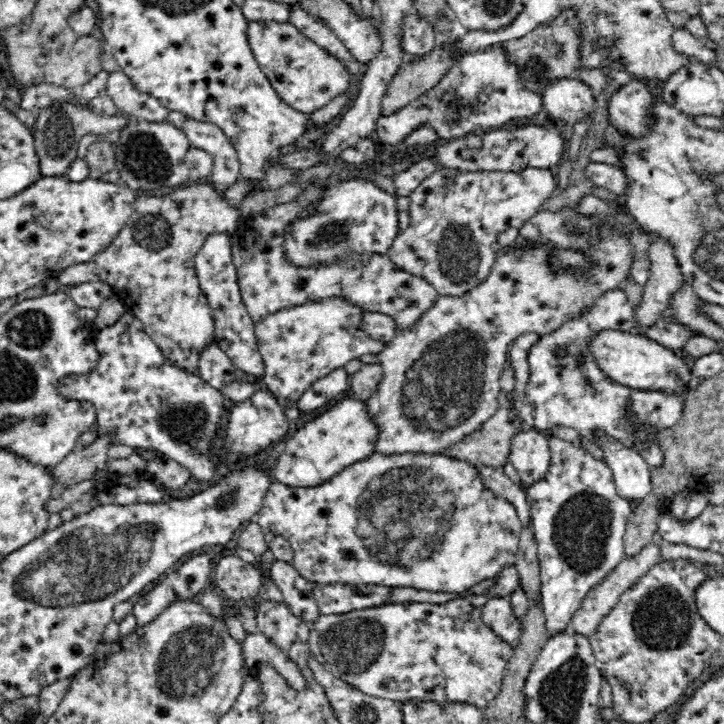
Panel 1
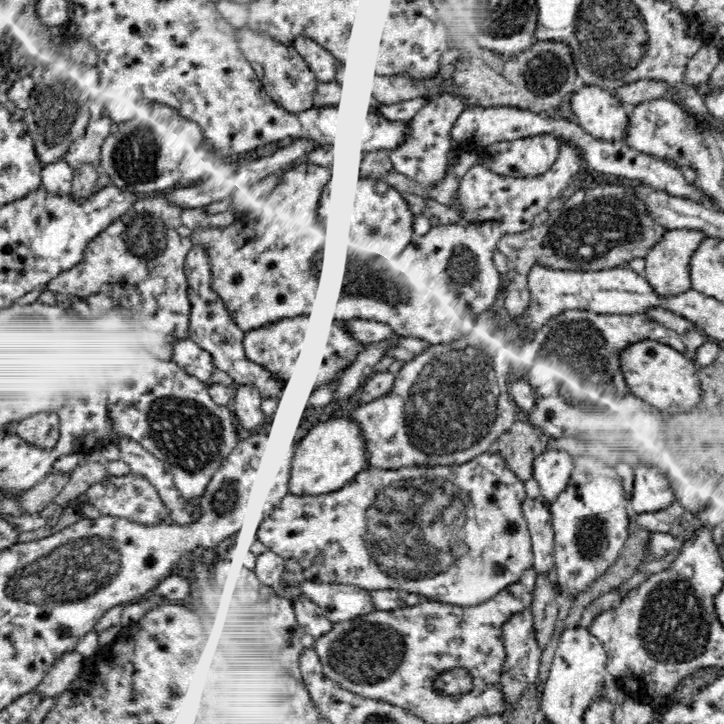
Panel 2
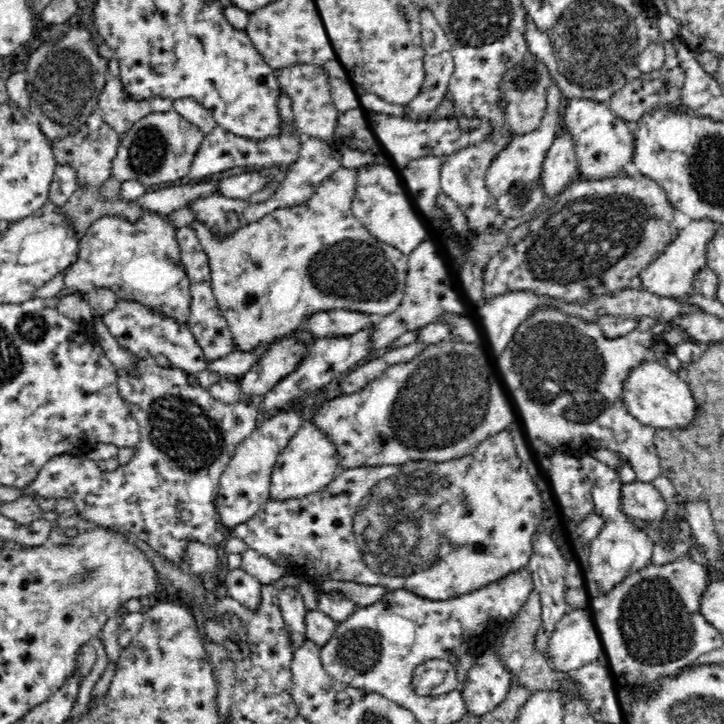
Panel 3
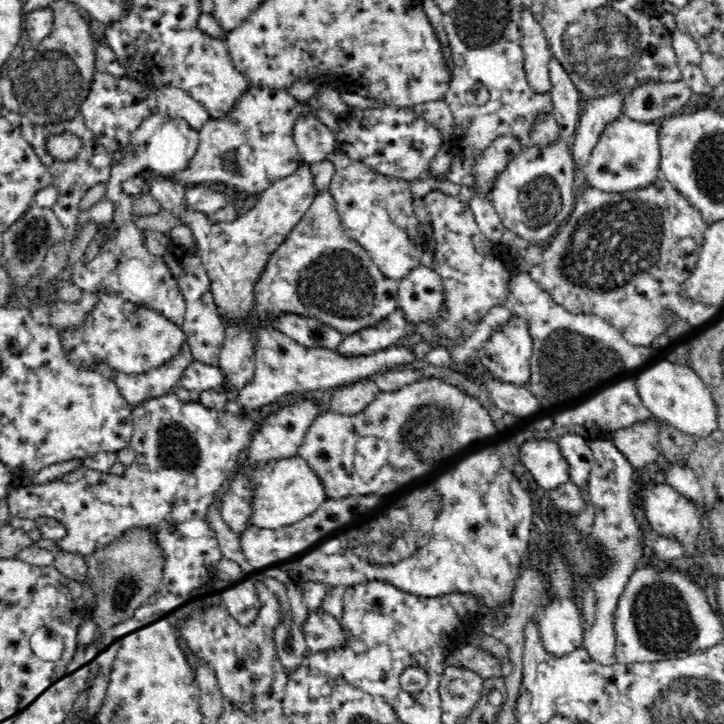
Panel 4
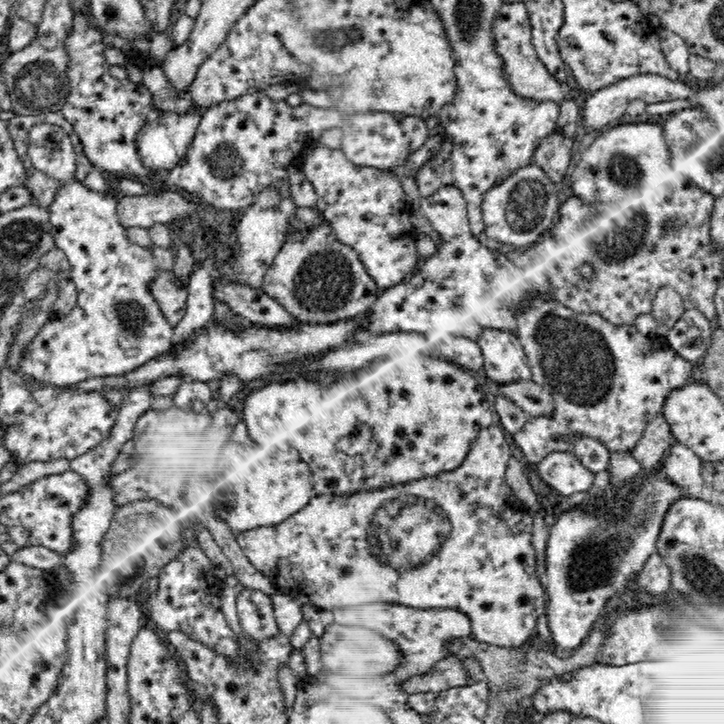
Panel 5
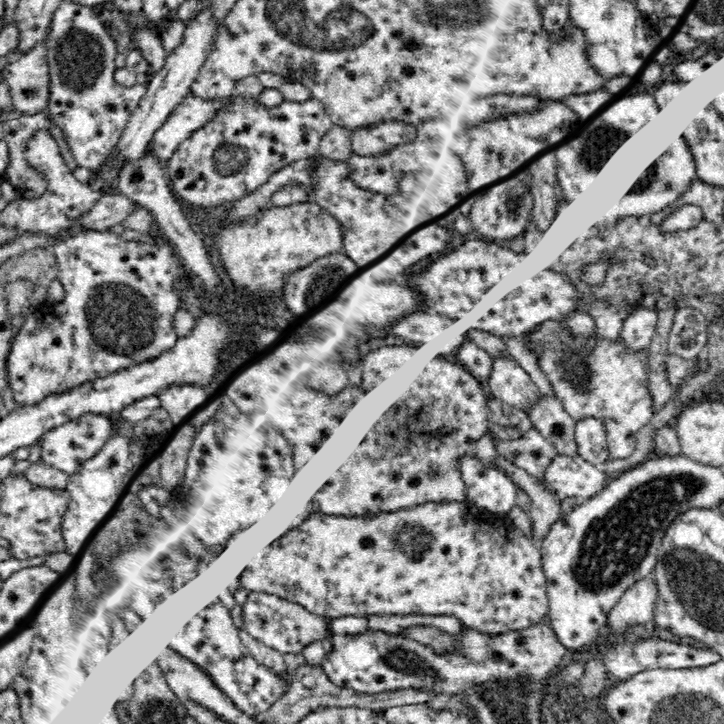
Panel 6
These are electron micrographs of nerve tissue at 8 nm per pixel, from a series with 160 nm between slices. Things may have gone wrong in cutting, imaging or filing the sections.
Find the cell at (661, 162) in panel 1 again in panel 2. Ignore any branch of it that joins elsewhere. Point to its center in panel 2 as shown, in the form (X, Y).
(718, 270)

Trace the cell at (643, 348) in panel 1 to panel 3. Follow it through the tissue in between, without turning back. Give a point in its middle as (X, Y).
(657, 398)

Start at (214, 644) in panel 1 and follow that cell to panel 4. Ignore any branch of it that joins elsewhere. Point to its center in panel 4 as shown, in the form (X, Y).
(152, 723)

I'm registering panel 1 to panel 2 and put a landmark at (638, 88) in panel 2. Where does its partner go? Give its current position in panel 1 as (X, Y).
(629, 88)

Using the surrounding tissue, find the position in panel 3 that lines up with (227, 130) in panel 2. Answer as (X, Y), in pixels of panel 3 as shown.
(248, 133)

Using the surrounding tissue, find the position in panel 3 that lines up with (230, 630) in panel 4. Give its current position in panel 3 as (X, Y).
(237, 636)

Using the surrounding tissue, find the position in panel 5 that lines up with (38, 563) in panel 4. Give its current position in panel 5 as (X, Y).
(30, 559)

